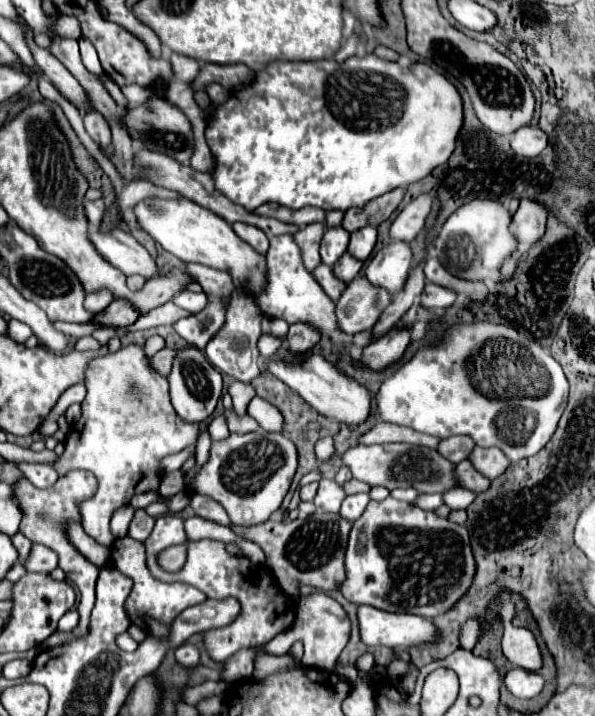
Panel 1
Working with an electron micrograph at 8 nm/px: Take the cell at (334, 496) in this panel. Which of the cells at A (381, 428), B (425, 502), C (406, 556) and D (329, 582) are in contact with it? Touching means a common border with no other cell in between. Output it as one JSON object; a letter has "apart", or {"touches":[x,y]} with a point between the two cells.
{"A":"apart","B":"apart","C":"apart","D":{"touches":[327,511]}}

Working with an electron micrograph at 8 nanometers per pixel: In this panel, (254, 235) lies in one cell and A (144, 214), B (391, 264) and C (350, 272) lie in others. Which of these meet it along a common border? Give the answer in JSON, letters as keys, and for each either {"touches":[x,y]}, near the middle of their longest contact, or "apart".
{"A":{"touches":[245,241]},"B":"apart","C":"apart"}

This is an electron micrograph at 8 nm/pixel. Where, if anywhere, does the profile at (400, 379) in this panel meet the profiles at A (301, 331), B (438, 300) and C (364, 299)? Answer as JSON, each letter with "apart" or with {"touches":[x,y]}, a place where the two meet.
{"A":"apart","B":"apart","C":"apart"}

